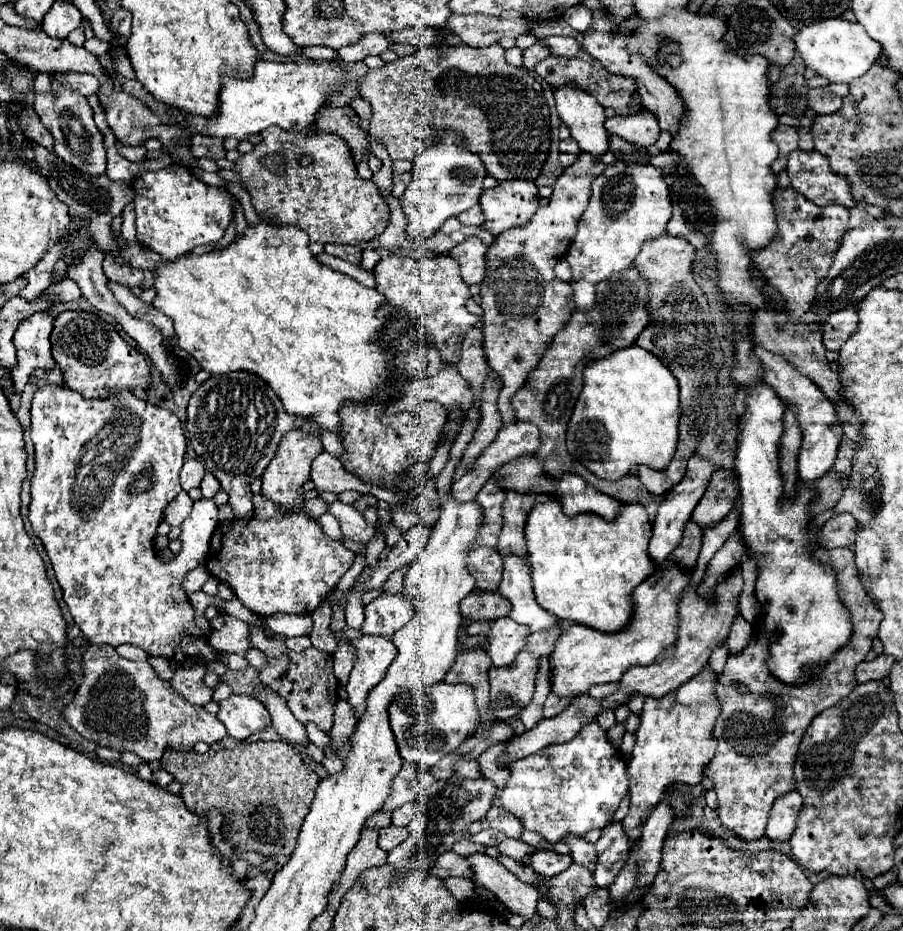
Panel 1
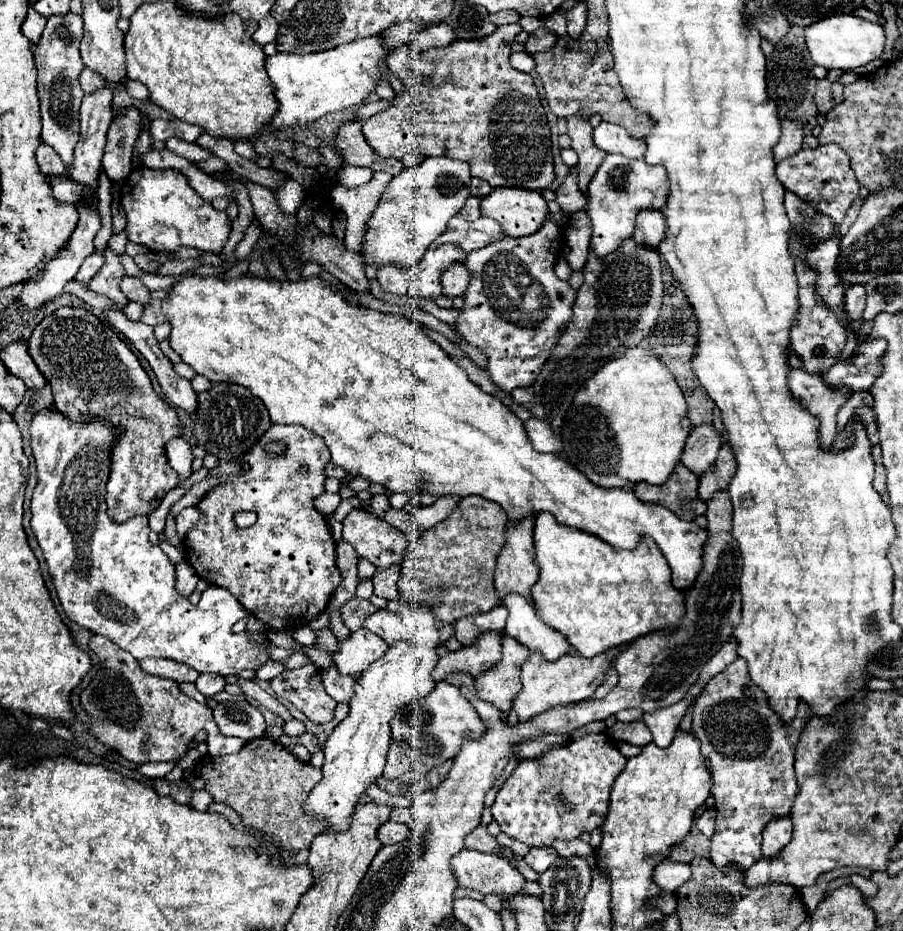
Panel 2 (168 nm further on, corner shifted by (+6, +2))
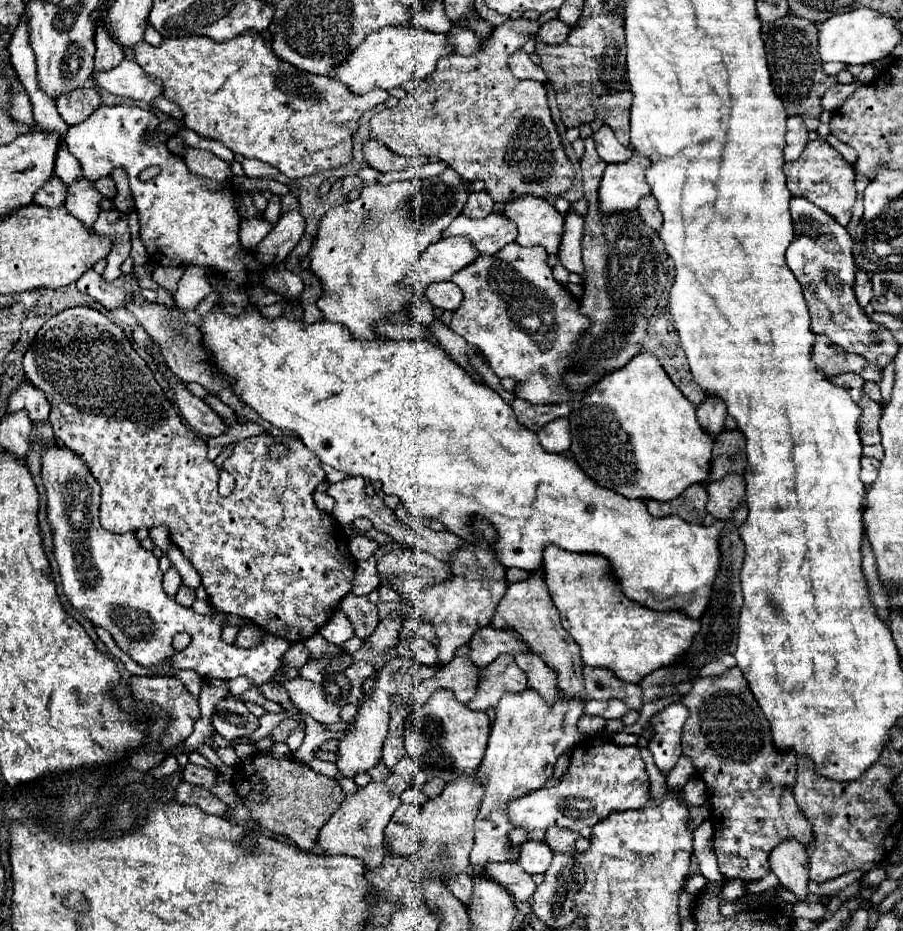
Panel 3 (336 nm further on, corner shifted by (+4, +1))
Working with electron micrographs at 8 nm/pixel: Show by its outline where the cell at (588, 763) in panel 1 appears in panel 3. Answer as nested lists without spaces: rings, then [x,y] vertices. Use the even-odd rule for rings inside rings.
[[[586,739],[572,751],[572,761],[558,785],[552,789],[536,789],[508,803],[508,819],[524,831],[546,831],[550,827],[580,831],[594,827],[612,811],[640,809],[650,797],[650,781],[638,747],[620,747],[610,739]]]

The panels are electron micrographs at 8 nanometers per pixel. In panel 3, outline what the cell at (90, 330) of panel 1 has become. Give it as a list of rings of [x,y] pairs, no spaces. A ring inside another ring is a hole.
[[[72,307],[72,309],[64,309],[58,315],[54,315],[50,321],[46,321],[40,331],[36,333],[34,341],[30,343],[26,355],[24,355],[24,375],[28,377],[28,381],[32,385],[36,385],[38,389],[42,389],[52,405],[50,409],[50,423],[54,427],[54,435],[60,439],[62,445],[70,447],[72,451],[76,451],[80,457],[84,455],[84,461],[88,461],[88,467],[92,469],[92,475],[96,477],[96,481],[102,487],[102,503],[100,503],[100,525],[110,531],[110,533],[126,533],[126,531],[138,531],[142,527],[158,527],[158,525],[166,525],[170,529],[170,541],[184,553],[184,557],[196,567],[196,571],[202,577],[202,585],[206,587],[208,595],[210,595],[210,603],[228,613],[228,615],[238,615],[242,619],[248,619],[252,623],[256,623],[258,627],[262,627],[264,631],[284,637],[288,641],[306,641],[308,637],[312,637],[336,611],[338,601],[350,593],[352,589],[352,579],[354,579],[354,569],[356,563],[352,561],[352,555],[348,553],[348,535],[344,533],[342,525],[338,521],[334,521],[334,517],[330,513],[320,511],[314,505],[314,491],[316,487],[326,481],[326,473],[322,469],[320,459],[316,457],[316,453],[312,453],[312,449],[308,449],[298,437],[284,437],[282,443],[286,443],[292,453],[284,459],[270,459],[268,457],[268,445],[278,443],[278,439],[270,433],[264,435],[256,435],[256,437],[248,437],[244,439],[244,443],[238,443],[232,451],[232,461],[224,461],[220,467],[226,469],[234,479],[236,479],[236,487],[230,493],[230,497],[220,497],[218,493],[218,479],[220,479],[220,467],[214,461],[206,459],[206,441],[200,439],[188,425],[182,423],[182,419],[178,417],[178,411],[174,409],[172,401],[166,397],[164,389],[154,381],[152,371],[148,369],[148,365],[144,363],[144,359],[132,349],[128,337],[124,335],[124,331],[108,321],[108,317],[104,317],[100,311],[90,309],[90,307]]]

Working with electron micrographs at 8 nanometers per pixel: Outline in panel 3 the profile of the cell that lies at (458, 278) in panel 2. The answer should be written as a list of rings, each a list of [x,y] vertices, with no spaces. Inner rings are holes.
[[[446,281],[446,283],[432,283],[428,289],[426,289],[426,297],[430,299],[430,303],[434,307],[440,307],[440,309],[450,309],[450,311],[456,311],[460,307],[460,301],[462,301],[462,293],[460,293],[460,287],[452,281]]]

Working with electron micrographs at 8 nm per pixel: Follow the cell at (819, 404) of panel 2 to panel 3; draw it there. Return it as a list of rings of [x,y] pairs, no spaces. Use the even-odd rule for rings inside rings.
[[[846,373],[846,383],[842,383],[842,387],[850,393],[850,397],[856,403],[862,399],[862,385],[864,385],[864,379],[860,375],[854,375],[854,373]]]

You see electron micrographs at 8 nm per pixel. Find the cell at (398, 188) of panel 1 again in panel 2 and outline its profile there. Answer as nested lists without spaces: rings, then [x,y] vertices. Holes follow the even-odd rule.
[[[358,120],[348,122],[338,130],[336,148],[342,152],[344,162],[350,166],[364,166],[364,168],[370,168],[372,172],[382,170],[382,172],[388,172],[392,176],[396,176],[402,170],[400,160],[382,158],[370,148],[370,144],[366,142],[366,138],[362,134],[362,126]]]

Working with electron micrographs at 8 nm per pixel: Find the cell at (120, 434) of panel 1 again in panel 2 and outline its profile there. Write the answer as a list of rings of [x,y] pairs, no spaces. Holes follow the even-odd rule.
[[[42,410],[34,416],[32,424],[30,424],[30,434],[32,434],[32,452],[34,452],[34,458],[36,458],[36,468],[38,468],[38,486],[34,490],[34,496],[32,496],[32,532],[36,534],[38,538],[38,544],[46,556],[46,562],[48,562],[48,570],[50,570],[50,576],[54,580],[54,586],[56,586],[56,592],[58,592],[58,598],[60,598],[60,604],[66,612],[66,616],[88,628],[92,634],[102,634],[106,638],[110,638],[114,644],[118,644],[122,650],[130,652],[136,660],[142,660],[142,658],[148,658],[148,656],[154,656],[154,658],[172,658],[172,660],[178,660],[178,662],[184,662],[188,664],[190,668],[194,668],[196,672],[200,674],[206,674],[206,672],[214,672],[214,674],[220,674],[220,676],[230,676],[230,674],[238,674],[240,670],[244,668],[250,668],[250,670],[258,670],[260,666],[264,666],[268,660],[270,660],[270,654],[268,654],[268,648],[262,650],[266,646],[274,646],[270,642],[267,633],[250,633],[249,631],[243,631],[243,634],[232,634],[232,626],[246,618],[246,610],[238,604],[238,600],[234,600],[234,596],[224,590],[224,596],[216,596],[216,604],[190,604],[188,598],[184,596],[178,596],[176,588],[174,588],[174,582],[176,582],[176,576],[174,576],[174,564],[168,560],[168,556],[160,550],[158,544],[150,544],[148,542],[148,534],[150,534],[150,528],[148,528],[148,516],[138,516],[138,518],[130,518],[126,520],[124,524],[114,524],[108,514],[106,514],[106,500],[104,500],[104,494],[106,494],[106,482],[108,482],[108,472],[110,472],[110,448],[114,444],[114,440],[122,434],[116,426],[112,426],[106,418],[90,418],[86,420],[86,424],[78,424],[78,422],[70,422],[66,416],[62,416],[60,412],[56,410]]]

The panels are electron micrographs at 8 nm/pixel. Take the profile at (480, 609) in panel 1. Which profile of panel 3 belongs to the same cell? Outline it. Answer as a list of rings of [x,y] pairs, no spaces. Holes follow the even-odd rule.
[[[492,625],[478,629],[472,635],[468,647],[470,659],[478,667],[490,665],[502,653],[516,655],[520,651],[528,651],[528,645],[524,645],[522,637],[514,629],[494,629]]]

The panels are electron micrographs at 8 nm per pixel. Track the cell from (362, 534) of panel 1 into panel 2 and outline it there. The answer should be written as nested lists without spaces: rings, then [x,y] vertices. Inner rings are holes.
[[[360,508],[346,516],[342,540],[350,542],[356,552],[376,564],[376,568],[402,564],[410,552],[410,542],[402,532]]]

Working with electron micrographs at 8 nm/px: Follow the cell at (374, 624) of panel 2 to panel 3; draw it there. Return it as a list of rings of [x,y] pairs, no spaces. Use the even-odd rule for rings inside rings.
[[[420,637],[400,639],[400,643],[396,645],[396,653],[414,659],[416,665],[438,665],[436,647]]]

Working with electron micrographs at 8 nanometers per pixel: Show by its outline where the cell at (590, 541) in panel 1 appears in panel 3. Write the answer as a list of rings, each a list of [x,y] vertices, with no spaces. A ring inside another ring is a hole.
[[[548,545],[544,549],[544,573],[548,581],[548,589],[552,595],[552,601],[556,609],[560,611],[562,627],[572,635],[572,639],[580,645],[580,657],[584,665],[592,667],[606,667],[614,673],[618,673],[620,679],[638,683],[644,675],[652,673],[658,667],[672,665],[678,661],[678,657],[688,649],[692,643],[692,637],[698,633],[700,623],[686,613],[678,609],[670,611],[654,611],[642,603],[636,603],[620,591],[618,579],[614,575],[612,565],[606,557],[600,557],[596,553],[570,553],[556,545]]]

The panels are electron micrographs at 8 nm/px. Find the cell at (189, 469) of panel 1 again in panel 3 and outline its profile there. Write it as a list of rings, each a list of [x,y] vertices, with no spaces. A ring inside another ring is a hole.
[[[235,421],[231,424],[229,432],[224,433],[217,437],[212,437],[207,441],[208,448],[216,446],[228,446],[230,443],[246,439],[251,436],[261,435],[267,433],[266,430],[258,425],[249,421]]]

